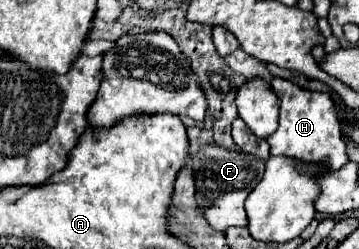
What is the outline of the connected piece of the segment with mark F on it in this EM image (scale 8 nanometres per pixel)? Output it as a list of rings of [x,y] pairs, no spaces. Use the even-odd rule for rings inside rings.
[[[213,141],[193,155],[193,171],[195,171],[195,199],[199,209],[203,209],[205,221],[215,231],[225,231],[227,227],[245,227],[247,217],[239,213],[245,211],[243,203],[247,195],[255,189],[255,185],[263,177],[263,161],[241,151],[227,151]]]

